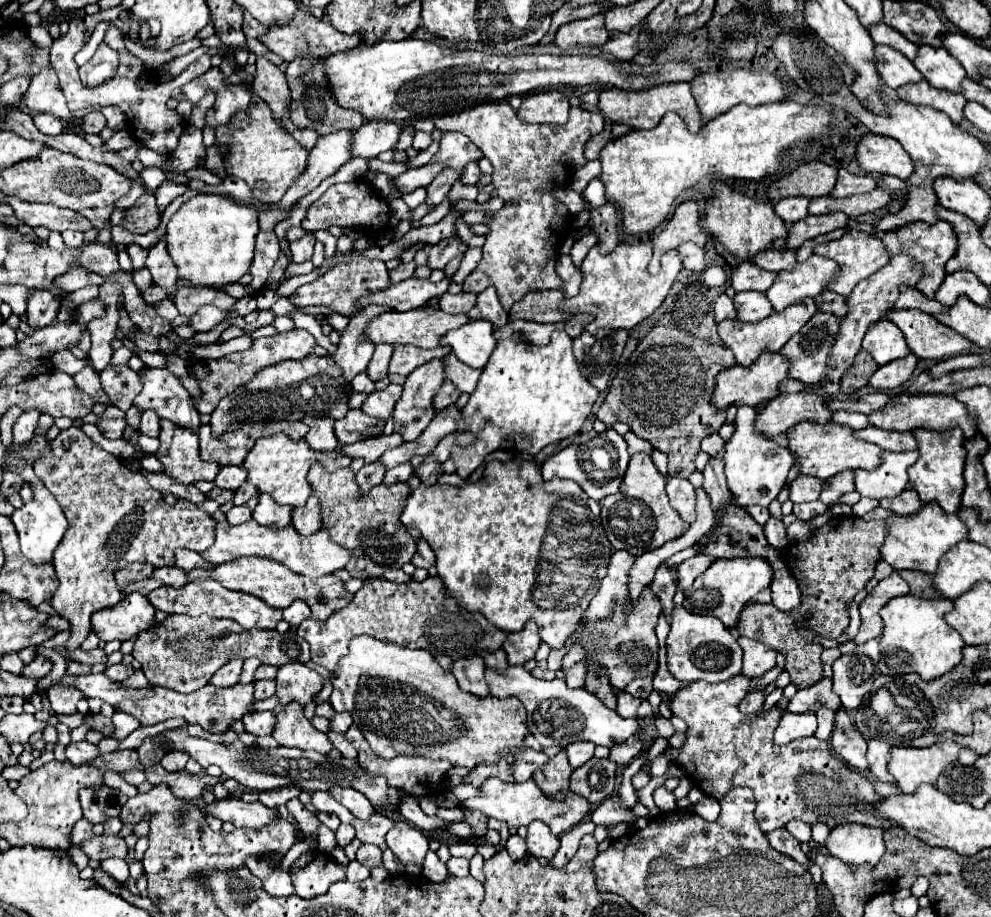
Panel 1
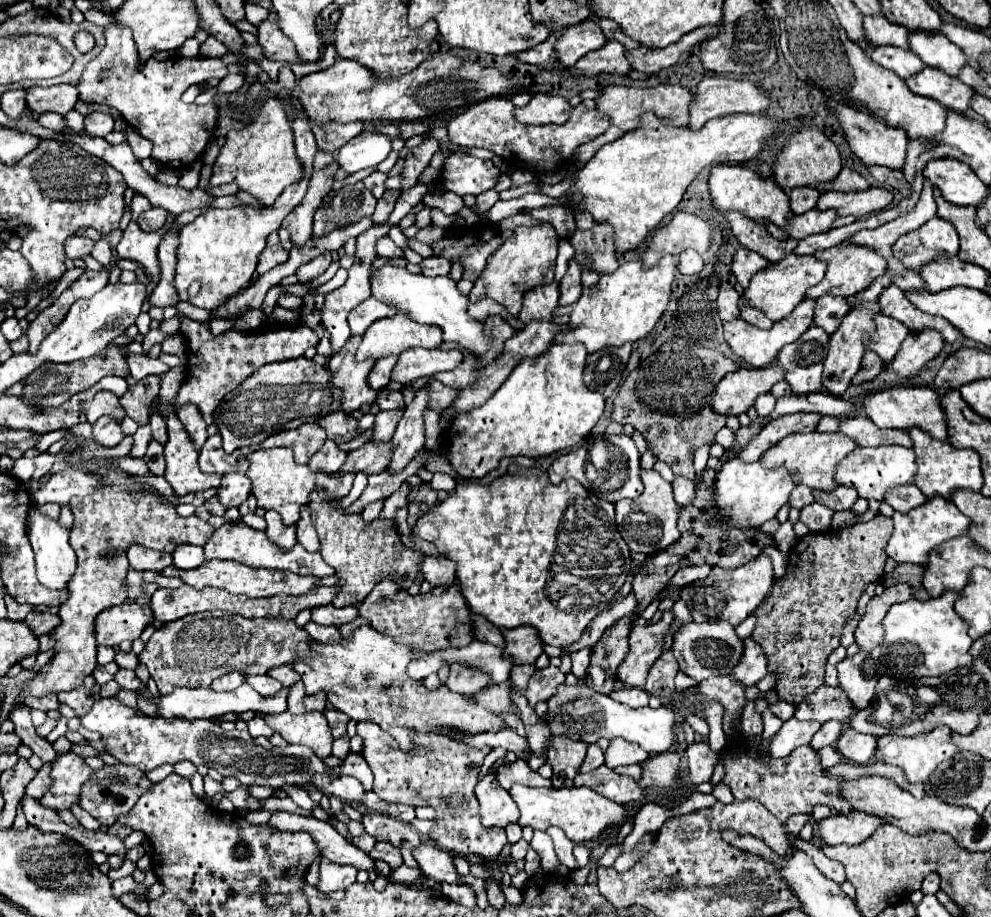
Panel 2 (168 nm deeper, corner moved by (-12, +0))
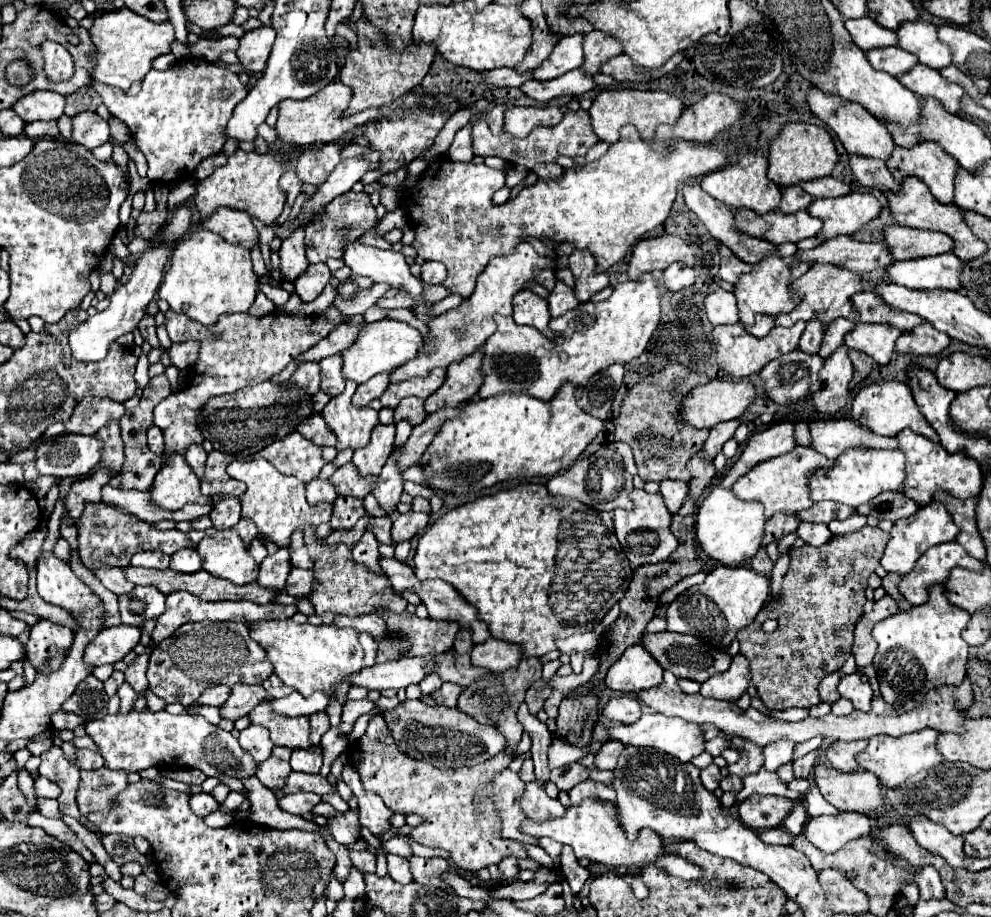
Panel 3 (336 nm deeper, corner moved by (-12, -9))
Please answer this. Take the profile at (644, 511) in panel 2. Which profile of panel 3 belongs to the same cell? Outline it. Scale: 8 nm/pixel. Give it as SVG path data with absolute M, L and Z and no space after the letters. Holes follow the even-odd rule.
M634 488L628 494L628 498L634 502L634 508L632 510L616 508L614 510L614 528L616 528L616 536L622 544L622 550L630 560L630 566L638 568L642 564L656 564L660 560L666 560L676 550L678 540L670 532L672 514L664 506L662 496L660 494L648 494L644 490Z

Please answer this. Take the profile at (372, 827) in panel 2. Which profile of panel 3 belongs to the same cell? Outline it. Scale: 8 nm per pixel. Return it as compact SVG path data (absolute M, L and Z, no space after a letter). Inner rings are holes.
M412 856L410 864L412 864L414 880L424 886L442 886L442 874L450 872L450 864L444 858Z

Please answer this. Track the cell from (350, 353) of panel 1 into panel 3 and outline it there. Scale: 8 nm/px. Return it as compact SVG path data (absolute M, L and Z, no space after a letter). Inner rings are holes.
M346 382L346 390L334 396L322 410L322 418L326 420L326 426L330 428L330 432L336 434L338 452L346 448L352 448L352 450L364 448L370 442L370 434L374 426L378 424L376 410L368 406L358 408L350 402L354 390L356 390L356 384Z

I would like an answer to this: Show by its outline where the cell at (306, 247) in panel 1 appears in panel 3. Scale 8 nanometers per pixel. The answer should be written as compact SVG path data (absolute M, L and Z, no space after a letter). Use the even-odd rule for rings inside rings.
M322 262L320 264L310 264L306 274L296 278L294 290L304 302L312 302L326 288L328 280L330 280L330 270L328 270L326 264L322 264Z

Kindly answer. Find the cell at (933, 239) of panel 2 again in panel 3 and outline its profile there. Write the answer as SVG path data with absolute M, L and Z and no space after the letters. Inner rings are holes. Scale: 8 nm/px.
M898 224L884 228L884 242L896 260L936 256L952 250L952 238L942 232L916 230Z

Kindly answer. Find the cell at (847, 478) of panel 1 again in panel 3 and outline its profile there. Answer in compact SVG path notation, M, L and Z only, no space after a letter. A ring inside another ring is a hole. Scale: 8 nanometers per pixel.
M816 502L812 508L798 512L798 520L800 522L822 522L822 524L828 524L832 520L846 520L854 512L856 510L850 508L850 506L846 506L846 504Z

